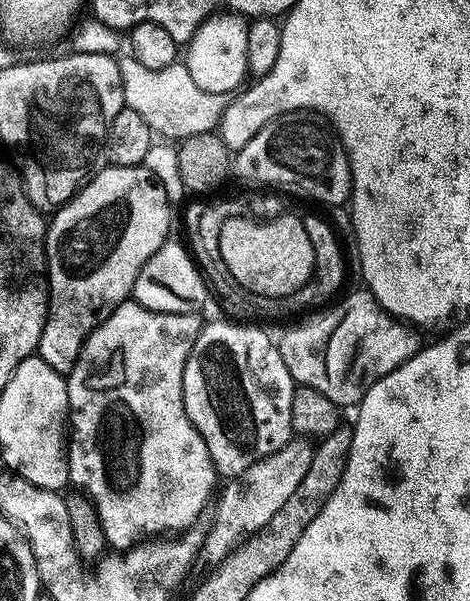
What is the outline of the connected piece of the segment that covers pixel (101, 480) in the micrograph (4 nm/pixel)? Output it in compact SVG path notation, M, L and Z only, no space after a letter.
M127 299L122 305L116 307L116 311L112 311L112 315L108 315L108 319L99 321L98 326L90 332L88 339L82 344L82 350L78 361L74 364L73 371L68 374L66 383L70 400L68 425L69 421L71 425L70 437L68 433L68 481L70 477L72 484L79 485L82 488L79 490L84 491L85 496L94 505L106 540L113 548L115 545L116 548L125 550L127 547L137 546L143 539L150 539L153 533L166 533L169 529L188 528L201 515L202 508L206 504L209 506L215 496L216 470L214 464L208 455L208 447L204 443L204 439L196 431L192 419L188 419L182 398L182 372L186 366L186 356L192 351L204 324L203 318L200 318L198 313L157 313L151 309L145 309L143 305L139 305L133 299Z

